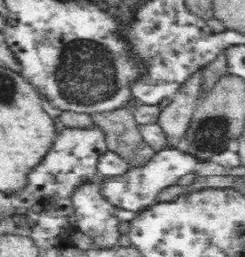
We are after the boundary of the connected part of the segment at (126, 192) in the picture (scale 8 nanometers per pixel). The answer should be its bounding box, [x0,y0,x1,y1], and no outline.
[99,147,206,213]

